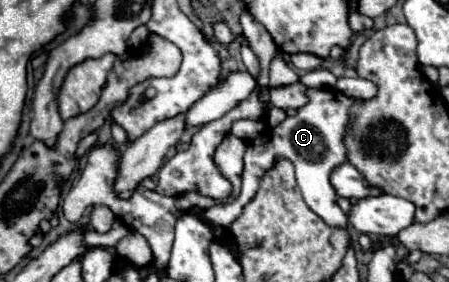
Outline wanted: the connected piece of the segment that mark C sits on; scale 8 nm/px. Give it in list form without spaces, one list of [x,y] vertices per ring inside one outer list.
[[[307,89],[307,103],[297,109],[297,115],[285,117],[277,127],[267,129],[261,137],[247,143],[243,157],[243,187],[241,195],[229,205],[215,205],[207,209],[207,219],[217,225],[231,225],[243,211],[243,207],[253,199],[259,189],[259,181],[265,171],[271,167],[275,157],[287,157],[295,165],[297,185],[303,193],[305,203],[331,227],[347,227],[347,215],[337,205],[337,193],[331,187],[329,175],[331,171],[347,161],[347,149],[343,145],[343,133],[349,119],[349,107],[353,99],[343,95],[341,91],[331,89]]]

